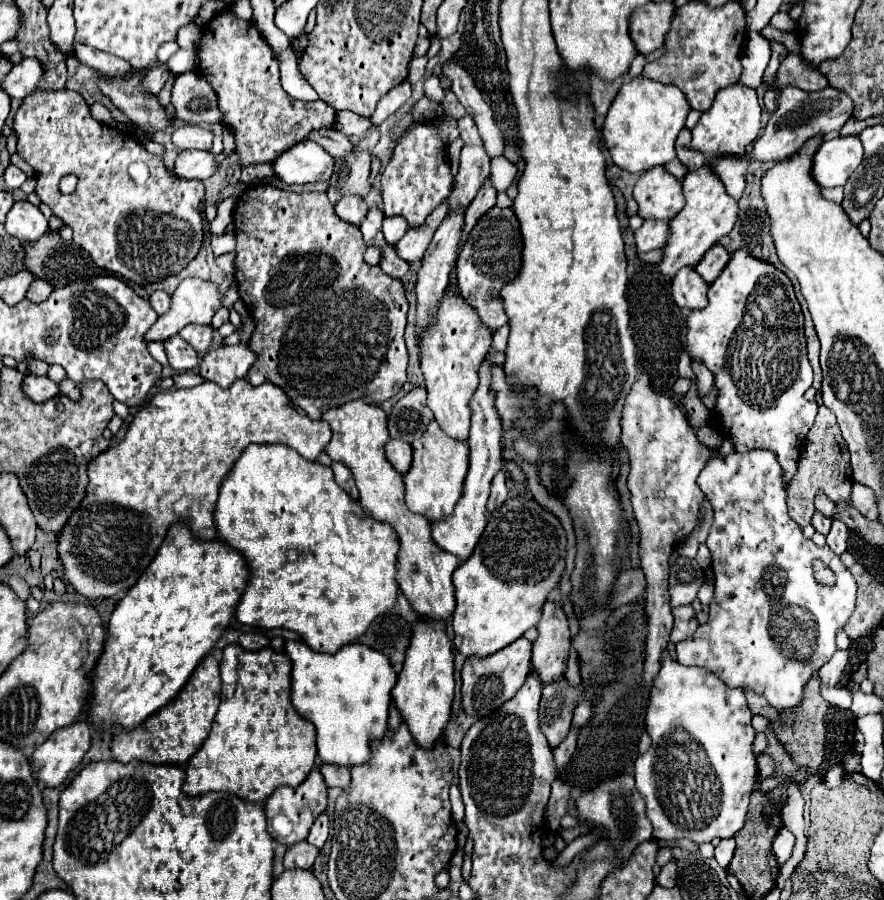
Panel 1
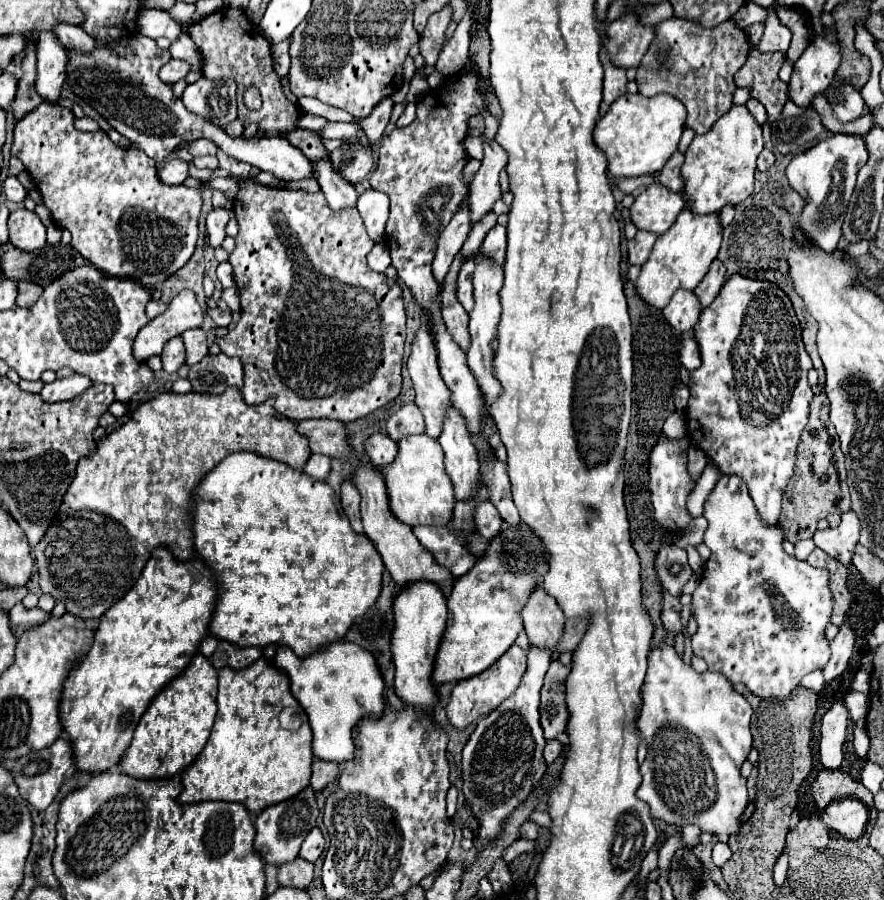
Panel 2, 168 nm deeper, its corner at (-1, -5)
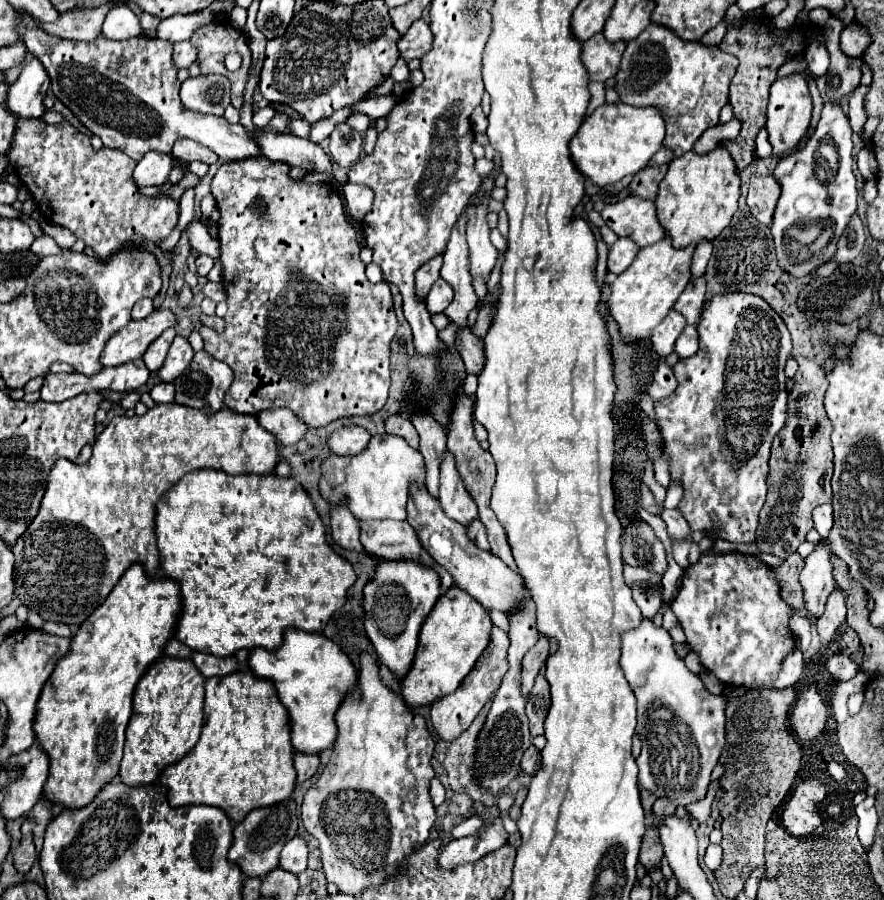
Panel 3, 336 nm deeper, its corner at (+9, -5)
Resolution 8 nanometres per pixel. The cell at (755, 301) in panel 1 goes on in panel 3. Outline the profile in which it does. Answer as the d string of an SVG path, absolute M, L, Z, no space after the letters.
M724 293L714 295L712 301L704 307L700 321L698 321L698 335L700 335L700 349L690 359L680 359L674 365L674 375L678 381L676 391L654 405L656 409L656 421L664 439L664 451L670 455L670 473L672 479L682 481L684 485L684 497L678 505L678 509L684 513L688 525L692 531L720 531L718 537L730 541L730 543L752 543L756 541L756 529L758 529L758 513L766 501L766 479L768 479L768 459L770 459L770 445L772 439L782 431L788 417L788 389L786 389L786 361L792 355L792 339L790 333L782 321L782 317L758 295L752 293Z

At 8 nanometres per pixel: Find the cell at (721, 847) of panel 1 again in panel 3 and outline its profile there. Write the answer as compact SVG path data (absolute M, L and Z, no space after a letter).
M708 845L706 849L706 855L704 855L704 863L710 871L714 871L716 867L720 867L720 861L722 861L722 847L720 845Z

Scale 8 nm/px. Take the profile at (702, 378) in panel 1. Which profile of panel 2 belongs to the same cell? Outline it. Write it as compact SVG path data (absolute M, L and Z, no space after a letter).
M694 335L684 337L682 347L680 347L680 361L682 361L682 365L684 365L688 371L700 367L700 349L698 349L698 343L696 343Z

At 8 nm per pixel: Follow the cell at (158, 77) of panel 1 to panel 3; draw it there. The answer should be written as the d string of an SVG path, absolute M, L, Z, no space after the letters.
M182 41L174 45L174 53L172 53L172 63L174 67L180 69L188 69L192 63L196 61L196 49L192 49L190 41Z

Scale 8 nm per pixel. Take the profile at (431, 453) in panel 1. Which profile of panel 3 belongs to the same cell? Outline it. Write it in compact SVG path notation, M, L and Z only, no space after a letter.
M374 435L372 445L360 455L340 457L330 455L322 463L320 493L330 505L346 501L356 519L406 519L406 505L410 497L410 485L424 487L426 467L422 453L410 447L398 435Z

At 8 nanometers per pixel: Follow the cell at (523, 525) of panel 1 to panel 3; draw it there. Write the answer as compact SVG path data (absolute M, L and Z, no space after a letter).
M452 585L444 595L440 595L438 603L422 625L416 659L408 677L404 677L402 681L402 697L406 699L408 707L430 705L442 695L456 691L462 679L472 671L478 657L488 647L492 627L494 623L490 619L490 611L460 587Z

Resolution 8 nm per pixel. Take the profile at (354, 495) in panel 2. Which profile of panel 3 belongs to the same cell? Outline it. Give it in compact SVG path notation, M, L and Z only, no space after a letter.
M346 503L334 505L330 509L330 527L332 527L332 539L338 545L342 545L346 549L362 551L360 525L358 525L358 519L350 513Z

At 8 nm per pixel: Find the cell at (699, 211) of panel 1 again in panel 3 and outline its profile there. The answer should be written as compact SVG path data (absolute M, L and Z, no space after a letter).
M664 237L656 245L648 245L640 249L636 261L616 277L616 281L612 283L612 295L608 299L608 307L610 307L610 315L620 327L620 335L626 341L650 337L652 329L674 307L676 299L692 279L690 265L692 265L694 251L696 245L676 249L672 245L672 239Z

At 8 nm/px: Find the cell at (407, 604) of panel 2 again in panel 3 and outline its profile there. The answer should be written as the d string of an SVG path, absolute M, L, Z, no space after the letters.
M380 561L376 567L376 575L374 579L364 587L364 611L366 611L366 633L378 653L380 663L384 663L394 675L396 679L404 679L412 667L414 661L414 653L418 647L418 633L422 623L426 621L428 613L432 611L432 607L436 605L440 597L440 577L436 577L436 573L432 573L430 569L424 569L424 565L416 565L414 561Z

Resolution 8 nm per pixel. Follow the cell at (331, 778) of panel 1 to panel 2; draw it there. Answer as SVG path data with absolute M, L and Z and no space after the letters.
M314 759L312 763L312 789L320 791L324 789L328 783L332 783L338 775L338 765L336 763L328 763L322 759Z

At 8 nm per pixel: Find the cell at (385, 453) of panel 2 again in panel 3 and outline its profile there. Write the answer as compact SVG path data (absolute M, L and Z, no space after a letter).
M342 427L330 435L330 449L336 455L360 455L370 439L372 435L364 427Z

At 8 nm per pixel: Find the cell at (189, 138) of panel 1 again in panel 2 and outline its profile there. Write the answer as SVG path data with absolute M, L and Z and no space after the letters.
M196 139L188 145L188 153L190 155L216 155L218 153L218 147L212 143L212 141L206 141L206 139Z

